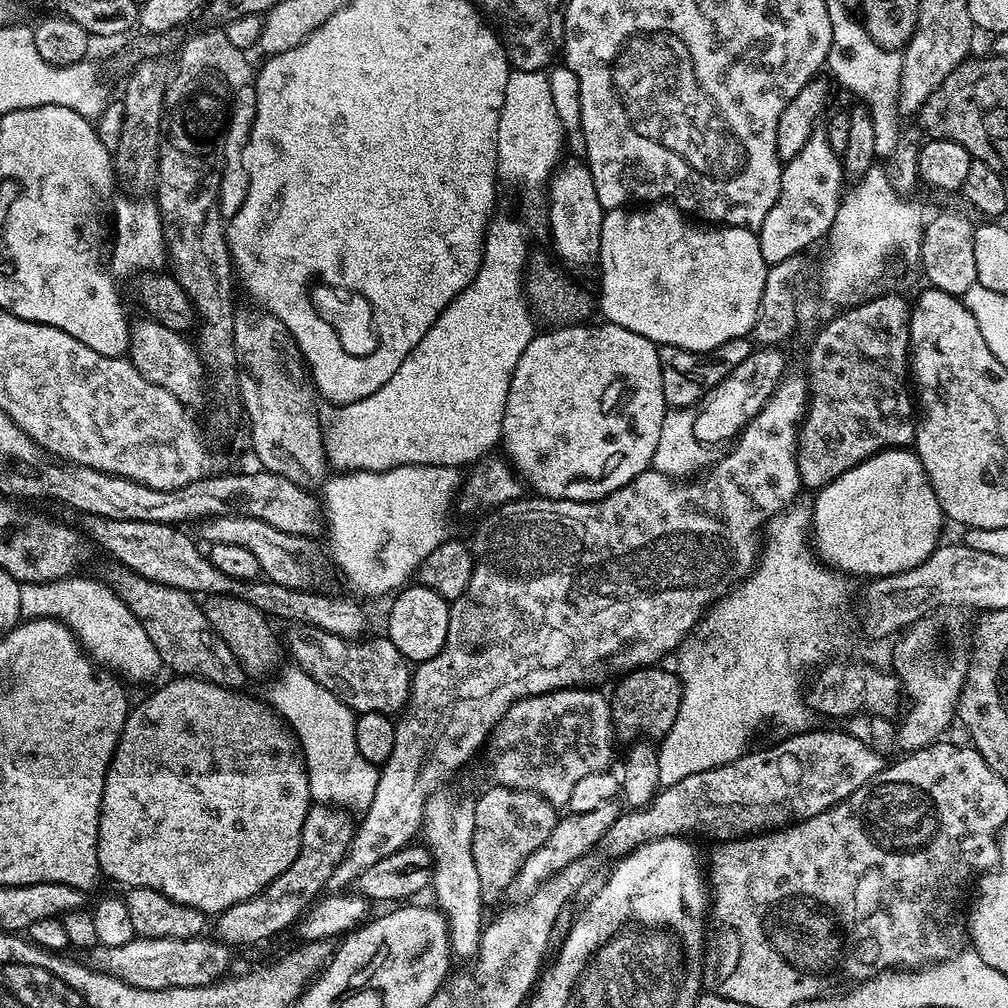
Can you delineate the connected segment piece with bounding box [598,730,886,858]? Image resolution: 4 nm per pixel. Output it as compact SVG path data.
M845 730L839 732L800 732L769 748L745 751L734 762L723 764L669 788L660 788L644 807L625 810L611 821L598 848L611 858L624 856L639 844L663 836L692 834L705 828L708 832L728 834L764 822L793 816L793 821L808 820L827 808L850 798L858 786L866 786L886 766L881 753L855 740Z

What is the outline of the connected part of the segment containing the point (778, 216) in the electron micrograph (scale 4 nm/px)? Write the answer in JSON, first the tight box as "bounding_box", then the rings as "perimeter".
{"bounding_box":[758,130,846,265],"perimeter":[[[815,130],[810,134],[806,146],[798,150],[793,160],[783,165],[780,173],[780,193],[770,206],[770,214],[758,229],[762,258],[768,265],[775,265],[791,256],[800,256],[803,248],[811,246],[815,240],[829,235],[836,220],[838,206],[845,191],[846,169],[841,157],[830,150],[827,131]]]}

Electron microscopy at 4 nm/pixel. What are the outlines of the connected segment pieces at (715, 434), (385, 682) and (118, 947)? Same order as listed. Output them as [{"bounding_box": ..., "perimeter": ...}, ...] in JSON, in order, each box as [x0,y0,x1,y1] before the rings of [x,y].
[{"bounding_box":[692,347,786,446],"perimeter":[[[757,347],[742,362],[742,366],[734,366],[718,386],[711,388],[705,396],[695,405],[692,421],[694,422],[694,434],[701,446],[718,444],[722,440],[735,441],[736,437],[744,431],[753,418],[766,406],[770,394],[780,385],[780,381],[786,375],[784,368],[784,356],[779,347]]]},{"bounding_box":[292,630,412,716],"perimeter":[[[319,630],[305,632],[308,633],[298,637],[292,644],[292,654],[296,658],[295,663],[306,674],[310,674],[314,678],[314,682],[318,682],[323,688],[340,697],[340,701],[351,708],[353,713],[380,712],[383,716],[392,716],[407,705],[408,694],[412,691],[410,661],[401,654],[398,646],[394,646],[392,640],[381,638],[377,644],[364,644],[365,642],[343,640],[334,634],[326,634]]]},{"bounding_box":[87,935,231,990],"perimeter":[[[207,935],[192,938],[131,938],[125,944],[112,944],[109,948],[97,946],[87,953],[87,963],[95,971],[118,978],[142,990],[167,988],[201,988],[215,984],[225,975],[231,962],[229,945]]]}]

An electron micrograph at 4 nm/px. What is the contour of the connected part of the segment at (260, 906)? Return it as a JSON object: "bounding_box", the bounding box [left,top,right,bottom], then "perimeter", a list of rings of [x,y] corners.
{"bounding_box":[215,803,354,945],"perimeter":[[[313,803],[300,831],[300,853],[294,862],[274,882],[270,882],[256,896],[230,906],[215,917],[215,935],[229,945],[260,944],[284,931],[304,914],[305,910],[327,887],[330,874],[348,852],[354,831],[354,816],[347,808],[334,804]]]}

